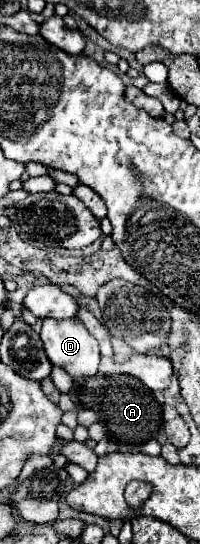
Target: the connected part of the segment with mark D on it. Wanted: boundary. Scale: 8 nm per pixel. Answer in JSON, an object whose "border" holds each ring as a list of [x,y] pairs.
{"border":[[[42,320],[40,328],[40,340],[44,344],[46,356],[50,364],[64,368],[74,380],[86,378],[86,376],[96,376],[98,374],[98,364],[100,364],[100,348],[98,340],[88,334],[88,330],[82,326],[80,320]]]}

